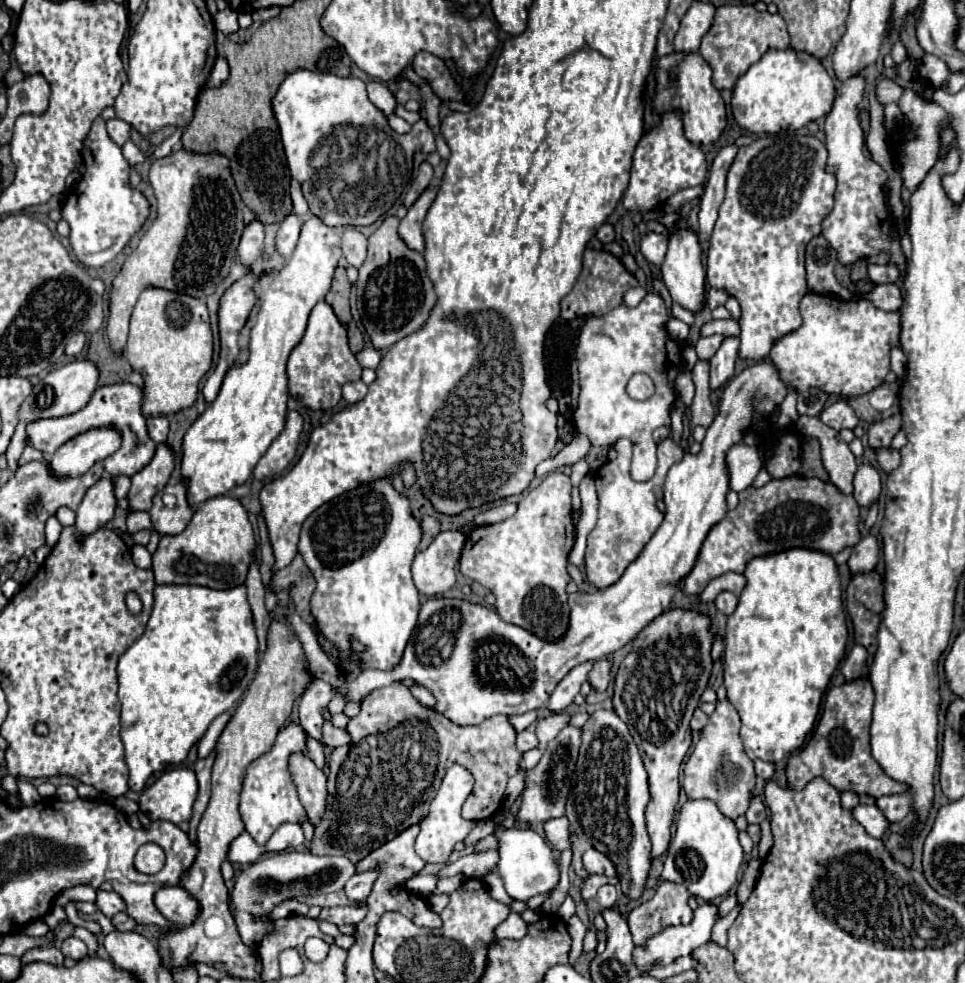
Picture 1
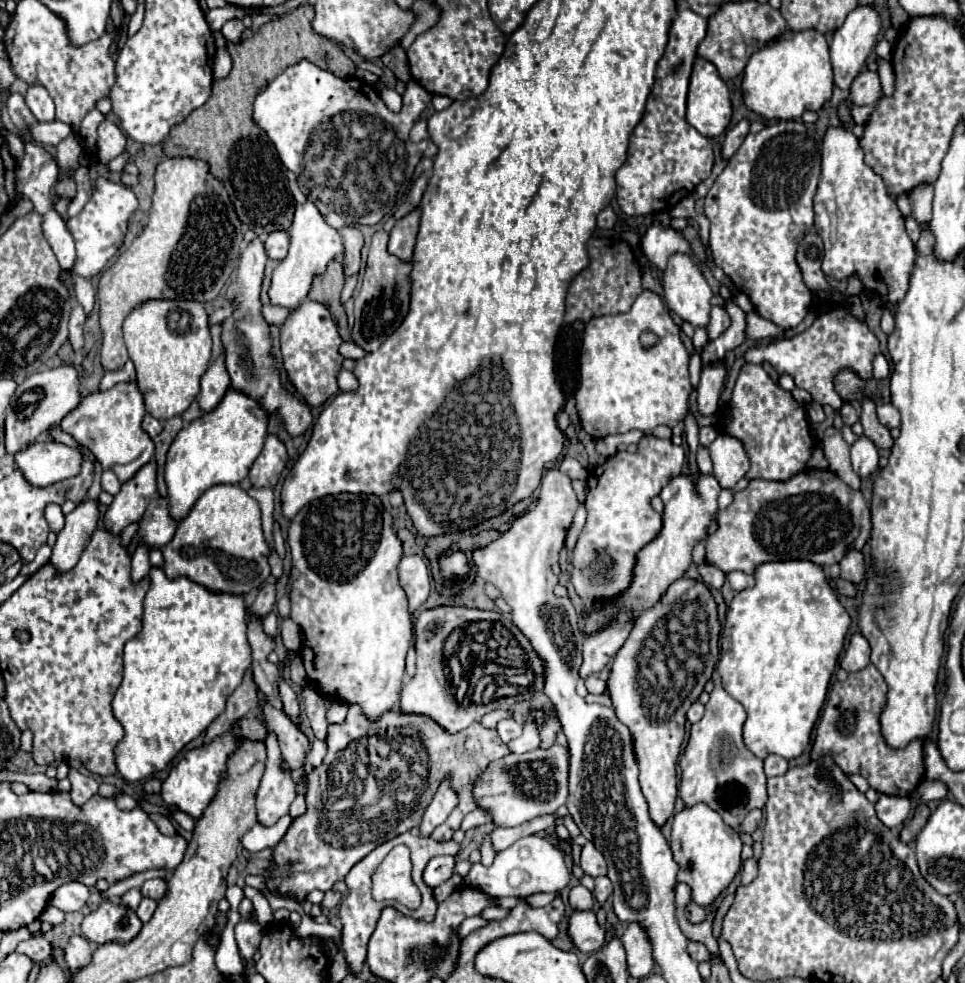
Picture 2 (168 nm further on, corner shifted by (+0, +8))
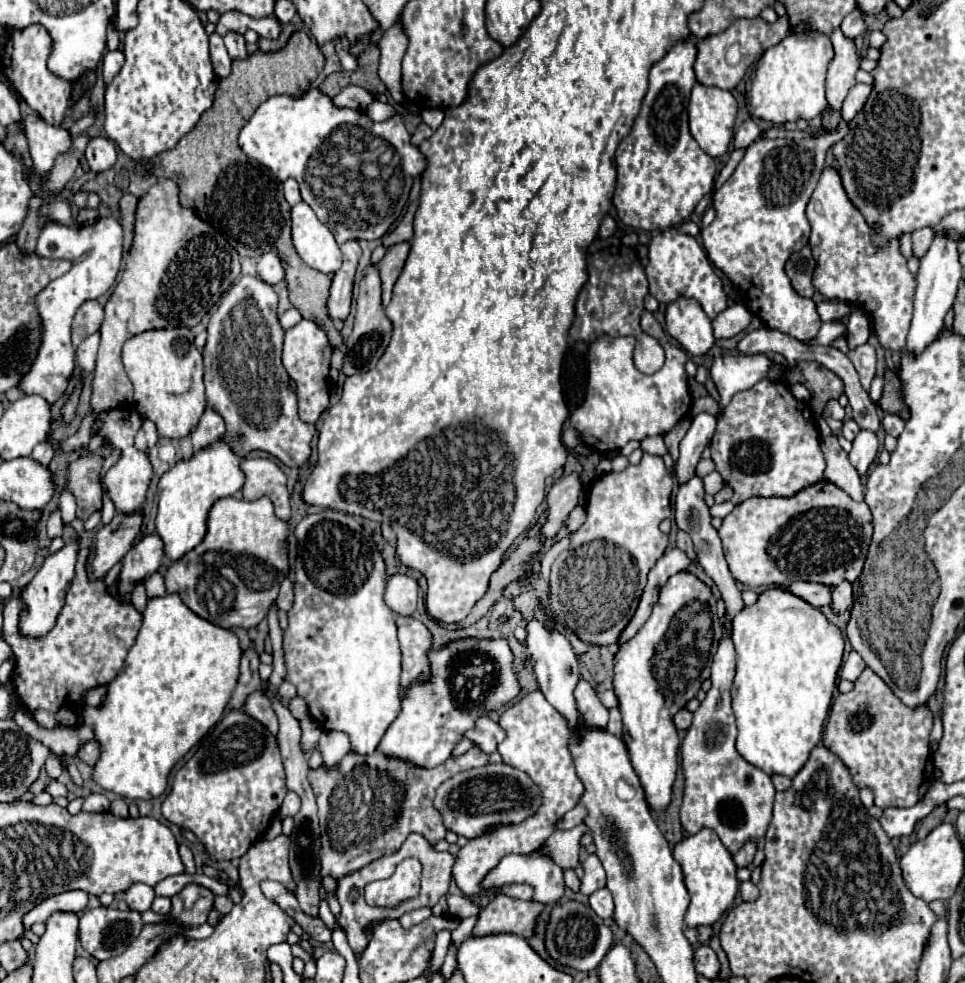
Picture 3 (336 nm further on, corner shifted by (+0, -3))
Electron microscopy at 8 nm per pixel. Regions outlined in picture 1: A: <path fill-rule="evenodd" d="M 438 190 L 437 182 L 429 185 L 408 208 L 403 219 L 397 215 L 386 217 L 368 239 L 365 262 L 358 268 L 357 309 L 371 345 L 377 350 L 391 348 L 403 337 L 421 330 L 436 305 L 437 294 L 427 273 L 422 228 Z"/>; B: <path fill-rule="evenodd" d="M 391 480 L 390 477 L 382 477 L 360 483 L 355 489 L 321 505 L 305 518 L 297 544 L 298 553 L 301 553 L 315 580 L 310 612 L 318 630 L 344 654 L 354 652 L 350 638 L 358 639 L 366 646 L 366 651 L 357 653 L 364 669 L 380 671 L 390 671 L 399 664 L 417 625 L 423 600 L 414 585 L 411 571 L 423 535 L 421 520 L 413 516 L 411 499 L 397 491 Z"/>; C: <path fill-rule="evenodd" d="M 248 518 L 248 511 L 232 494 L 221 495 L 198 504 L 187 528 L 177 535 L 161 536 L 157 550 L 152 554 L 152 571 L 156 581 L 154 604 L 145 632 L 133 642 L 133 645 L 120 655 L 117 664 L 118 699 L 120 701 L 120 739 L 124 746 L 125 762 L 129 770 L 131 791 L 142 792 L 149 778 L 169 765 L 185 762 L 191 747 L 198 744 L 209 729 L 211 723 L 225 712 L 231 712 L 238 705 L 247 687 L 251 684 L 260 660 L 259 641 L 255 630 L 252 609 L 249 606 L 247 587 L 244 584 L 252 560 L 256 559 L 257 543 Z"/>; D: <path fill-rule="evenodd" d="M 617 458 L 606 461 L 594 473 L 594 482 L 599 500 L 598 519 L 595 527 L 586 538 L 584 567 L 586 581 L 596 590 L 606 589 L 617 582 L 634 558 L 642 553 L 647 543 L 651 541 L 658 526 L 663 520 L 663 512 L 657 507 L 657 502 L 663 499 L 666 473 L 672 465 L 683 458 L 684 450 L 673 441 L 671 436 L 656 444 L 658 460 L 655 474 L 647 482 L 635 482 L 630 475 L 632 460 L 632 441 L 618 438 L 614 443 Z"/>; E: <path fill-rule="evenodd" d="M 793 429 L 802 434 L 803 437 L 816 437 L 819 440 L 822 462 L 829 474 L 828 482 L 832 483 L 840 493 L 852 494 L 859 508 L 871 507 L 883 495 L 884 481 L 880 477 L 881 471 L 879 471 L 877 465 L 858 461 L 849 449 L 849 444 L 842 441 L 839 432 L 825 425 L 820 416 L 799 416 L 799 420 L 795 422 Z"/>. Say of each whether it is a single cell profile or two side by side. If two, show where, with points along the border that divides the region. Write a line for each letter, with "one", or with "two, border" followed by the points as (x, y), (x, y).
A: two, border (400, 220), (397, 228), (399, 236), (411, 248), (423, 253)
B: one
C: two, border (244, 584), (230, 588), (211, 588), (190, 583), (156, 585)
D: one
E: two, border (859, 461), (852, 479), (852, 494)

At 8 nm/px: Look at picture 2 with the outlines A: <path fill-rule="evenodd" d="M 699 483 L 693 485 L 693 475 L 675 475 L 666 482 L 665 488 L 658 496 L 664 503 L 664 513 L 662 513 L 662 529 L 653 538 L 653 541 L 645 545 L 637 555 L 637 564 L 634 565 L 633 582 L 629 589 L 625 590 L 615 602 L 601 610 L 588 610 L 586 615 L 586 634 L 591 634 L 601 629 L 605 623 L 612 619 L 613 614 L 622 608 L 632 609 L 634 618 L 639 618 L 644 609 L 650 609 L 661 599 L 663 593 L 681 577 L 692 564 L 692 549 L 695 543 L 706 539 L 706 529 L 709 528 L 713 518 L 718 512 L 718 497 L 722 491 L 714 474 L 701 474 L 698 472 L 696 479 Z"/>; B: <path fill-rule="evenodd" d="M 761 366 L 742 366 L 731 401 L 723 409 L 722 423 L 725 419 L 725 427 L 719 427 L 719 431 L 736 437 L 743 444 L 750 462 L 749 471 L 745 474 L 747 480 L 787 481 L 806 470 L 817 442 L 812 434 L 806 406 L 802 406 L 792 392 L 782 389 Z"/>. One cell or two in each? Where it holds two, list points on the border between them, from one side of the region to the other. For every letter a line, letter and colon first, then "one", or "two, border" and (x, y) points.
A: one
B: one

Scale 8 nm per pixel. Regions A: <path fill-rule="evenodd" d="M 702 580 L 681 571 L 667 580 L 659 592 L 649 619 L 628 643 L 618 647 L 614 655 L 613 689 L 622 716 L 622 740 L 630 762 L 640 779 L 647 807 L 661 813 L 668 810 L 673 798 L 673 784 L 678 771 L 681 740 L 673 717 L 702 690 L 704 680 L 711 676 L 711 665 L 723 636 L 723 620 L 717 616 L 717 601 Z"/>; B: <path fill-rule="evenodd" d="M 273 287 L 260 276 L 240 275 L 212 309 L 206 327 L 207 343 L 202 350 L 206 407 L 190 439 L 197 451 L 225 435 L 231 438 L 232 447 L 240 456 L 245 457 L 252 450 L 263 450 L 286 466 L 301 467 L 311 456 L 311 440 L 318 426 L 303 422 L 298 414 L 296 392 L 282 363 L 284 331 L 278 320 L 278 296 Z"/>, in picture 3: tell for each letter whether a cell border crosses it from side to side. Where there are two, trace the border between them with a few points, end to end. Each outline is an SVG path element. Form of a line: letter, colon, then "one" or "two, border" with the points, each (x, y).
A: one
B: two, border (206, 405), (210, 405), (224, 420), (225, 434)

